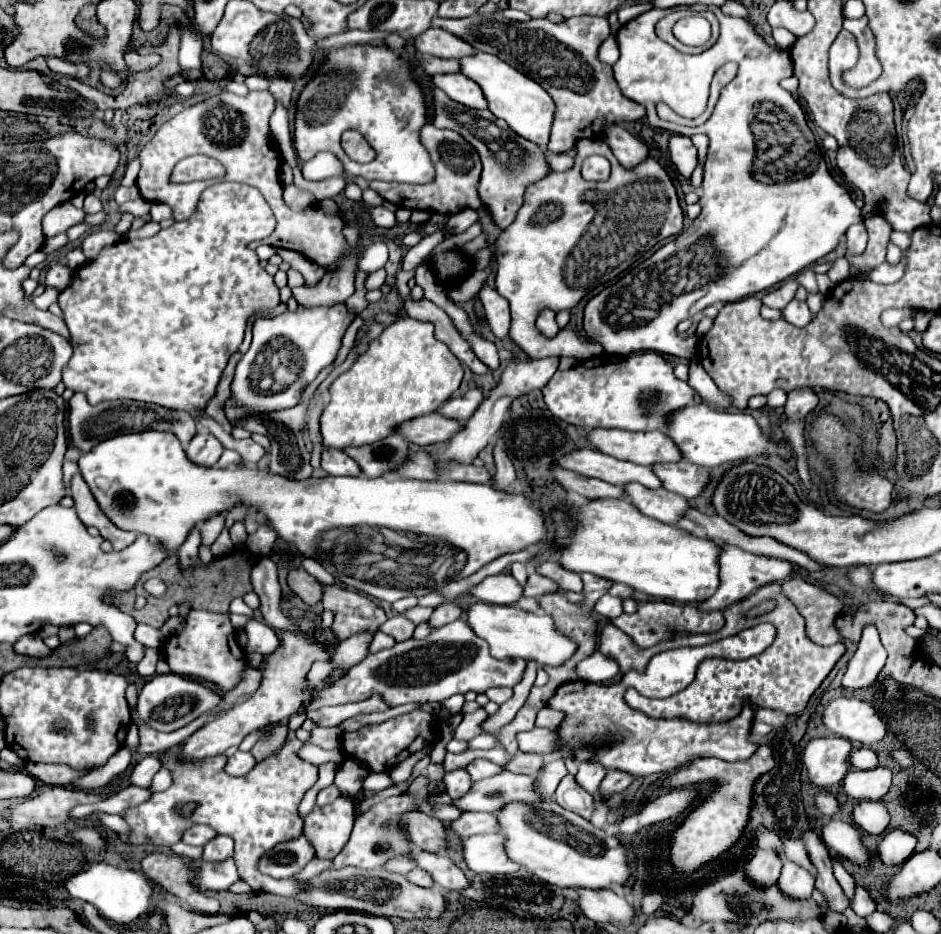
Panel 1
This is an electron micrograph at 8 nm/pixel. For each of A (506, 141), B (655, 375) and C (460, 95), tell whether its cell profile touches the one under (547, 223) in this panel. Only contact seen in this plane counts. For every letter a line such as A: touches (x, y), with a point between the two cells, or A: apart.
A: touches (523, 198)
B: touches (590, 357)
C: apart

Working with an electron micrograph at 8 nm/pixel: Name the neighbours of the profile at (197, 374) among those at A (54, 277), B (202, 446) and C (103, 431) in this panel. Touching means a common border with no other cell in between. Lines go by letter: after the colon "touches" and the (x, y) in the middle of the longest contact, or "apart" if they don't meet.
A: touches (70, 283)
B: apart
C: touches (137, 401)

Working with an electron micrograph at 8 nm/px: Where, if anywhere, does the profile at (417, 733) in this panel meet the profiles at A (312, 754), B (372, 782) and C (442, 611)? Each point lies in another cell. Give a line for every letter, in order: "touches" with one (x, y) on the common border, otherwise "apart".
A: touches (342, 750)
B: touches (379, 772)
C: apart

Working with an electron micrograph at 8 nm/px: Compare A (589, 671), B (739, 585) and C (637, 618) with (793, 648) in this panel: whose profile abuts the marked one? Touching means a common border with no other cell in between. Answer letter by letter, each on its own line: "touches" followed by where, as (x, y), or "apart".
A: touches (611, 659)
B: touches (752, 593)
C: touches (652, 645)

